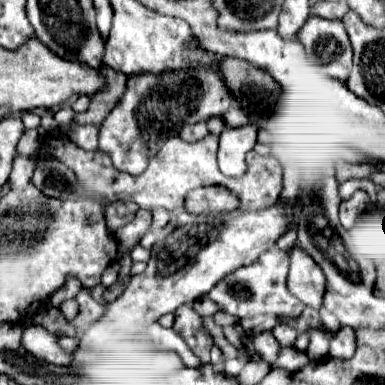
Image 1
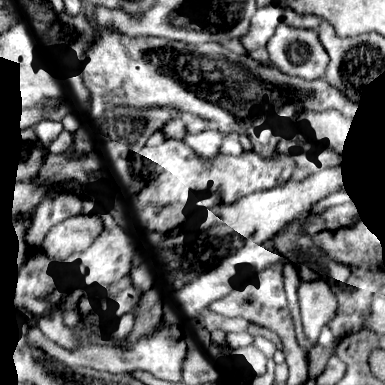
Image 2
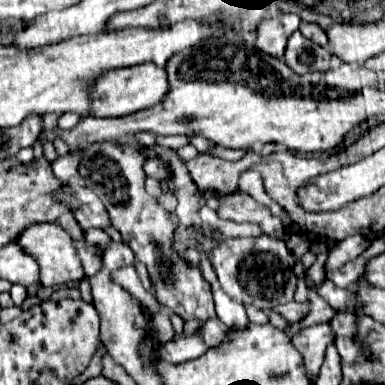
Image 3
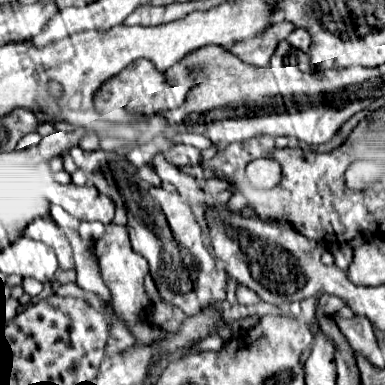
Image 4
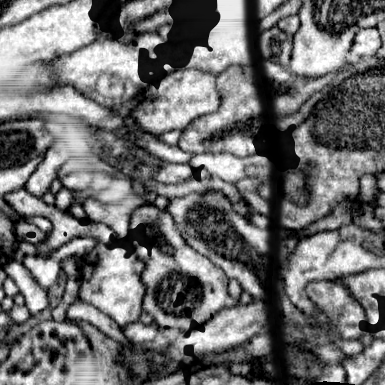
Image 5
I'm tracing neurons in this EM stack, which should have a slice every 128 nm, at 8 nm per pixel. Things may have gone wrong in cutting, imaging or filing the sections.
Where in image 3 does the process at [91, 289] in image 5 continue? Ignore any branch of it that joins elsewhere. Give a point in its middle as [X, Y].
[125, 327]

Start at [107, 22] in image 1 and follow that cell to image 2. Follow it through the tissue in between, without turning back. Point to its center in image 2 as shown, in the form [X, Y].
[73, 4]

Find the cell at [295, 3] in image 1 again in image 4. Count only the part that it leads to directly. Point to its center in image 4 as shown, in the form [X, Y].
[258, 50]

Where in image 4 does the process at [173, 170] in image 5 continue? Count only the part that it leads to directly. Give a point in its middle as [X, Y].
[181, 155]

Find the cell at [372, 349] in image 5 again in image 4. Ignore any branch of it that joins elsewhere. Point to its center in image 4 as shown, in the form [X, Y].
[308, 306]

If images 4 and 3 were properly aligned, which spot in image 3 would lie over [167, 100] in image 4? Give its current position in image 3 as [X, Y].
[155, 103]

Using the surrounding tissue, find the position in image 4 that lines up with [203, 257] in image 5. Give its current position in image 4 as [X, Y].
[196, 238]

